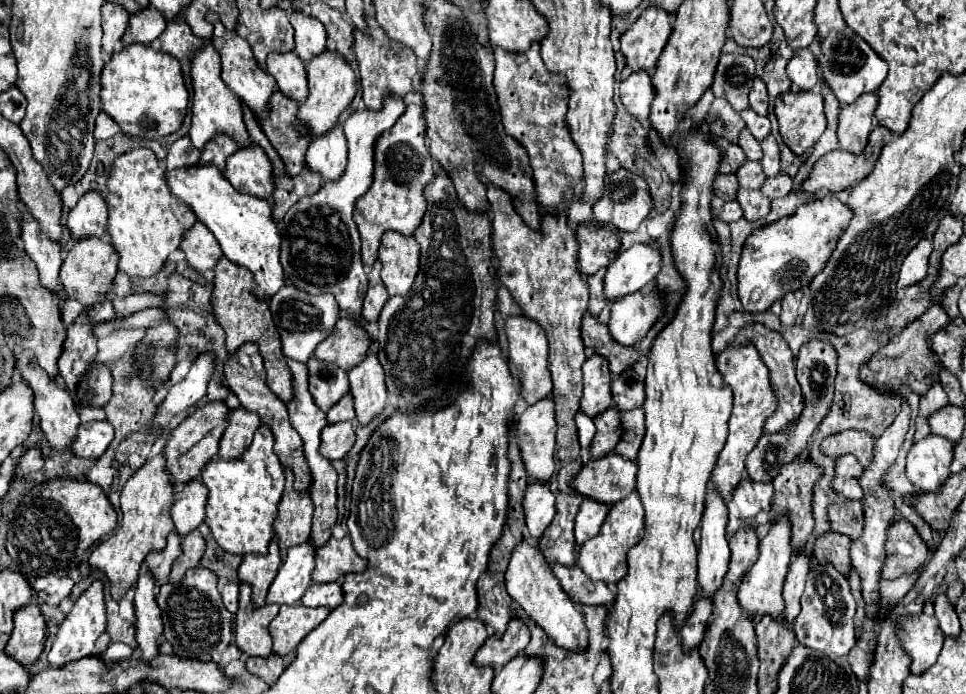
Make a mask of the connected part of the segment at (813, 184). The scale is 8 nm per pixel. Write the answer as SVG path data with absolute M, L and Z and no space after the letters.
M877 125L871 131L869 143L863 149L863 153L847 153L847 151L827 153L811 169L809 177L803 183L803 191L815 193L819 189L827 189L827 191L837 193L847 187L853 187L855 181L865 179L875 167L875 161L883 147L885 133L891 133L891 131L883 125Z

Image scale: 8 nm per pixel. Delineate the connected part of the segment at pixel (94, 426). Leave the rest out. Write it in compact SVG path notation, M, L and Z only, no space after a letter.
M107 419L83 423L77 433L77 441L73 445L73 453L77 457L99 459L107 451L113 439L115 439L115 429Z

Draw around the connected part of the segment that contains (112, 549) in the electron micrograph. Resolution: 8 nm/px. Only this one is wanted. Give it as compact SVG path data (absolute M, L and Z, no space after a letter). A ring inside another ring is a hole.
M163 453L149 459L143 467L139 467L121 491L121 511L123 519L119 529L105 541L101 541L89 557L91 567L99 567L111 581L111 595L119 601L129 587L135 585L141 565L149 551L163 549L167 535L173 531L171 525L171 507L173 507L175 489L171 477L165 469Z

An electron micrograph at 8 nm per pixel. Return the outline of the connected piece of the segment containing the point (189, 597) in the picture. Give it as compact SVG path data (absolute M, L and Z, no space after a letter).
M195 567L185 573L179 583L165 583L157 595L159 607L163 609L165 639L173 645L181 657L215 661L221 669L233 659L241 657L233 637L233 615L225 609L221 593L217 591L217 575L207 567Z

